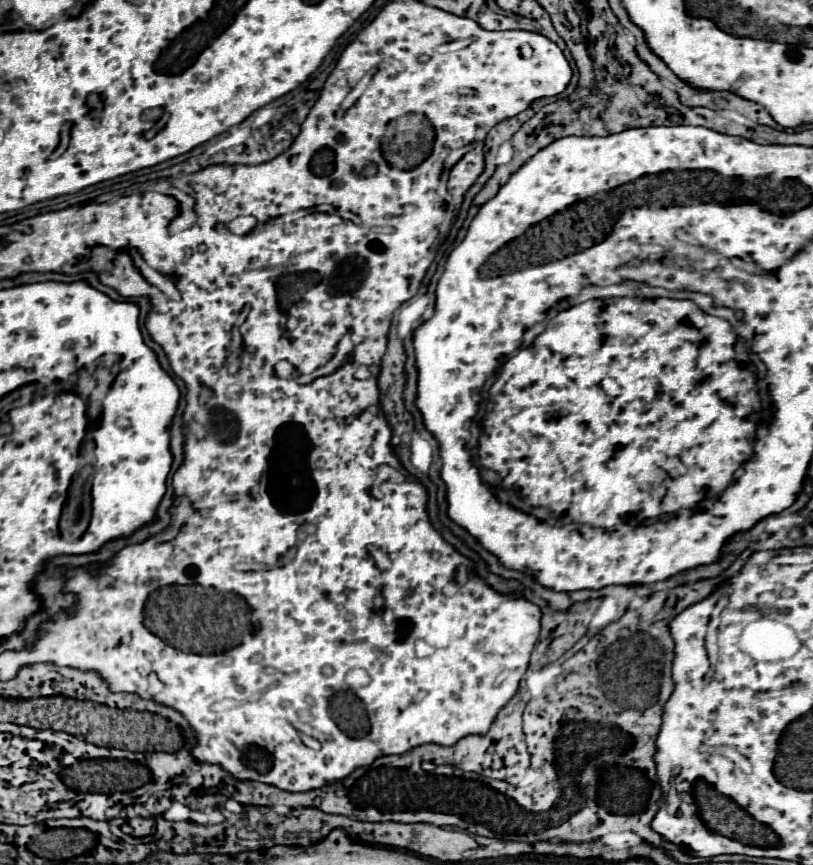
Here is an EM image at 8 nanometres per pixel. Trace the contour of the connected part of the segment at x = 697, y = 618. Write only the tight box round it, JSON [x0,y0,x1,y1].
[669,590,719,670]

